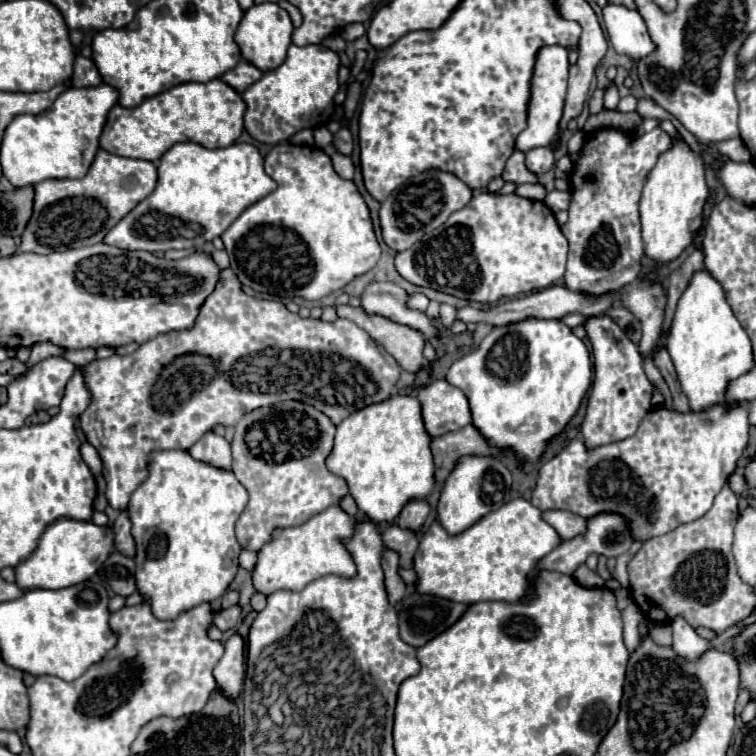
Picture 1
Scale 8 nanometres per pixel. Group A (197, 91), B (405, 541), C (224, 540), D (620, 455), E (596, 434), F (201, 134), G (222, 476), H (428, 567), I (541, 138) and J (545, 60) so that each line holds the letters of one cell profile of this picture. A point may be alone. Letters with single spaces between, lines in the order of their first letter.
A F
B
C G
D
E
H
I J

